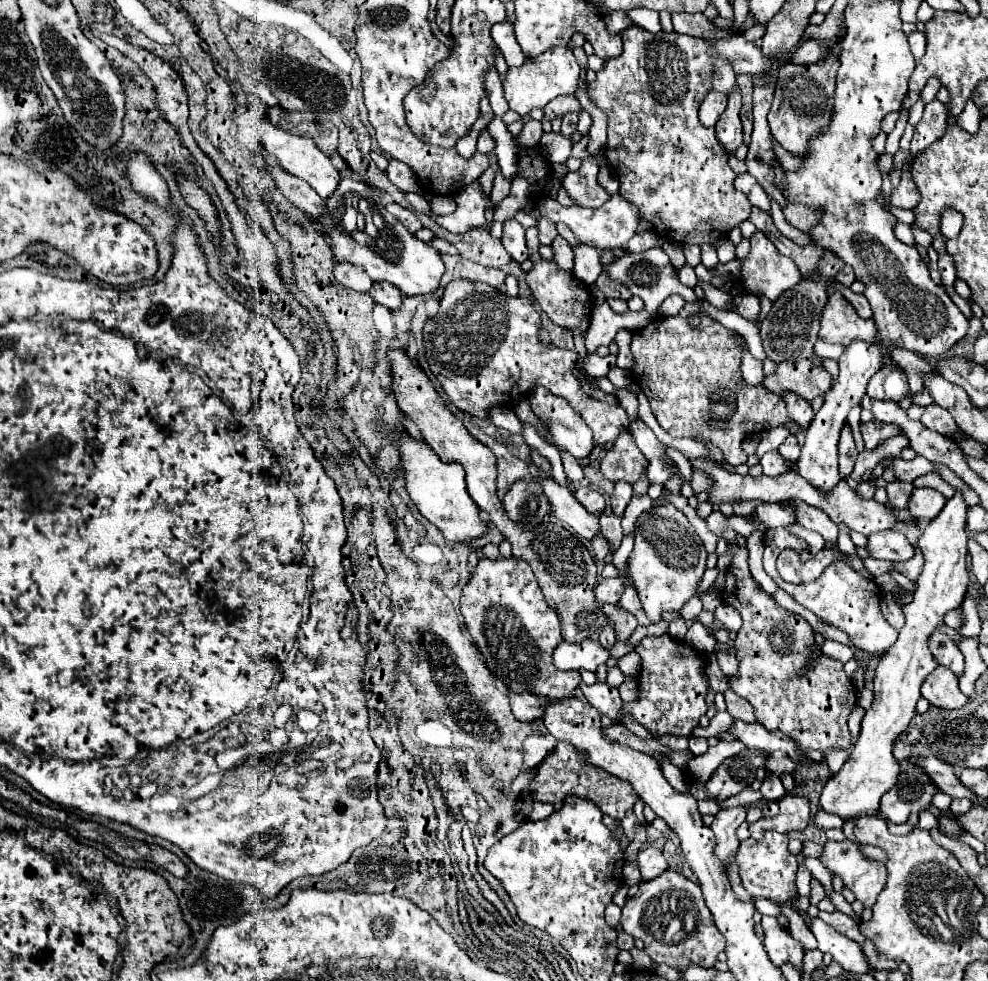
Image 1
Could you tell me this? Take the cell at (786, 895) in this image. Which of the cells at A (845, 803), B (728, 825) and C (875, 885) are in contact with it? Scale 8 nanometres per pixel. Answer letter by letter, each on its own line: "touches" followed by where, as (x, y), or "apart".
A: apart
B: touches (738, 850)
C: apart

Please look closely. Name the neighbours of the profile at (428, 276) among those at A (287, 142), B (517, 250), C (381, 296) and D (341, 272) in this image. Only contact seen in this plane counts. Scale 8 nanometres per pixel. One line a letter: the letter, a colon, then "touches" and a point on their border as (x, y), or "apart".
A: touches (334, 189)
B: apart
C: touches (392, 284)
D: touches (358, 266)

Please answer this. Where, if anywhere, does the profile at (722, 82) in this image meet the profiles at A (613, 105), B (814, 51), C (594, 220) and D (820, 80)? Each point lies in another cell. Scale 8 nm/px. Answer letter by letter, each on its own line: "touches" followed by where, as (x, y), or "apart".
A: touches (713, 68)
B: apart
C: apart
D: apart

